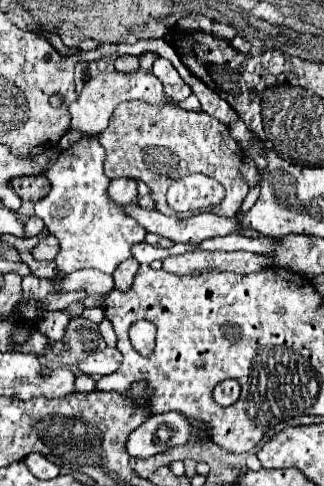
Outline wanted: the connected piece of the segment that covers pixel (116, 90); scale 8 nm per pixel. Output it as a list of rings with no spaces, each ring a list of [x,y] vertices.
[[[112,71],[112,73],[100,73],[96,77],[92,77],[84,85],[78,101],[70,104],[68,109],[70,115],[72,115],[70,131],[80,131],[84,135],[100,135],[108,127],[111,115],[114,109],[118,107],[118,103],[124,103],[124,101],[130,101],[130,99],[140,99],[140,101],[146,101],[150,105],[174,105],[174,107],[198,111],[198,99],[196,99],[196,95],[190,95],[184,101],[166,99],[160,79],[156,79],[156,75],[152,75],[152,73],[136,71],[132,75],[126,75],[126,73]]]

